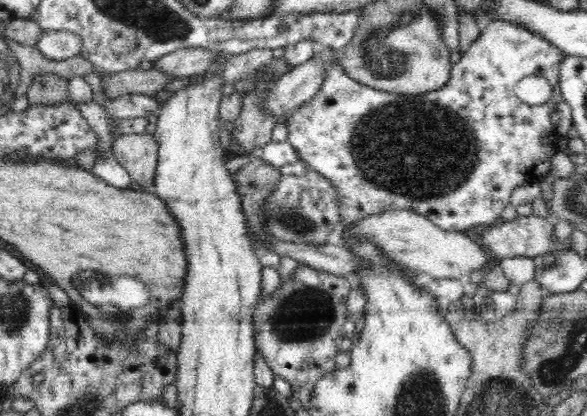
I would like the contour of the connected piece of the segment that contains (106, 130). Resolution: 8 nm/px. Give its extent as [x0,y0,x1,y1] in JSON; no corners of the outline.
[79,101,116,155]

